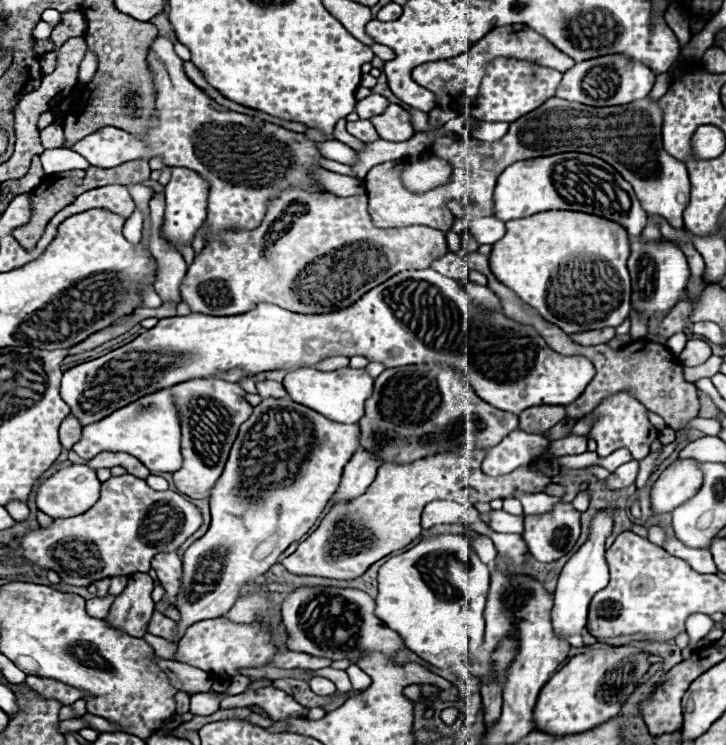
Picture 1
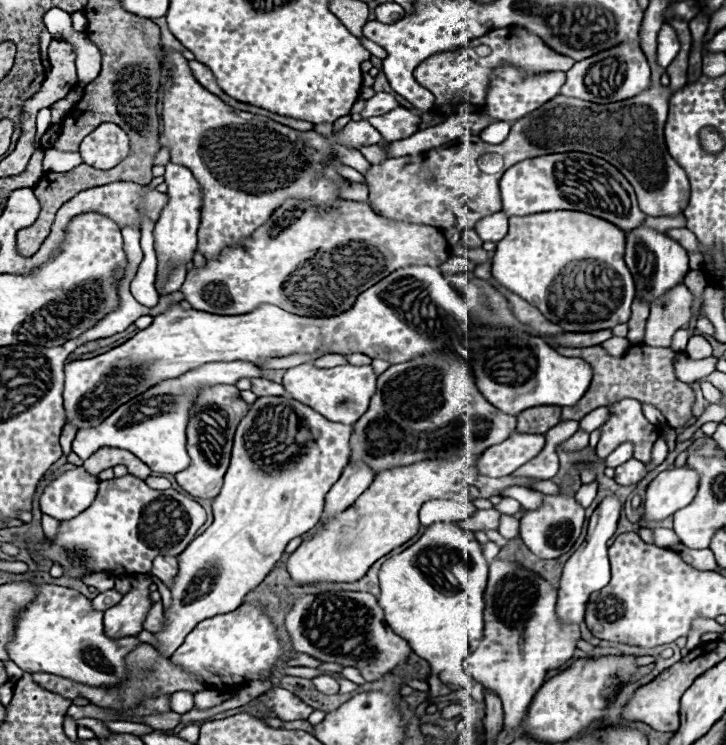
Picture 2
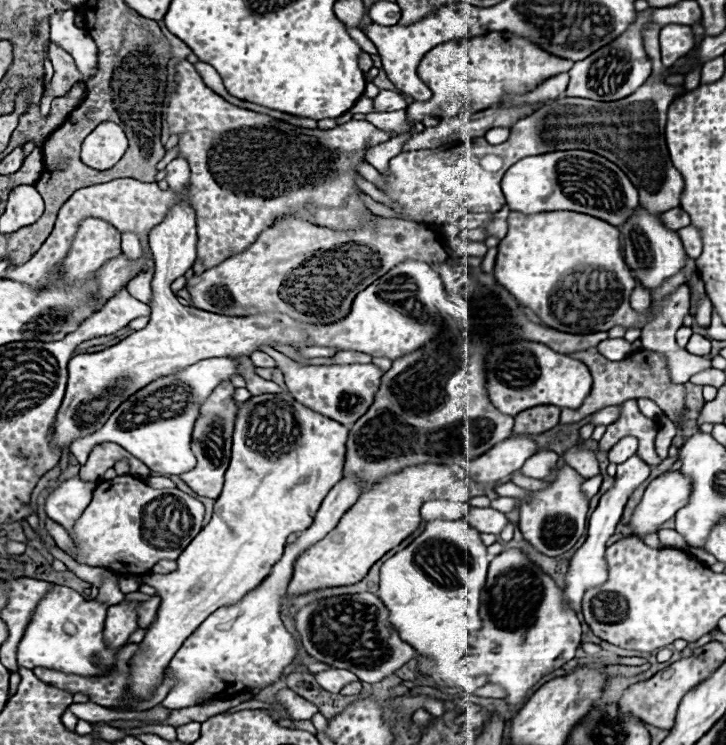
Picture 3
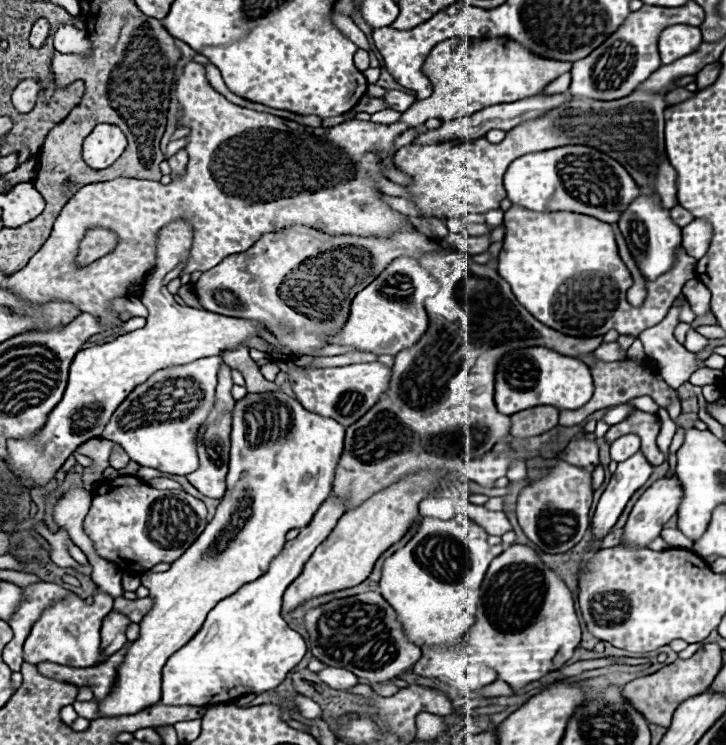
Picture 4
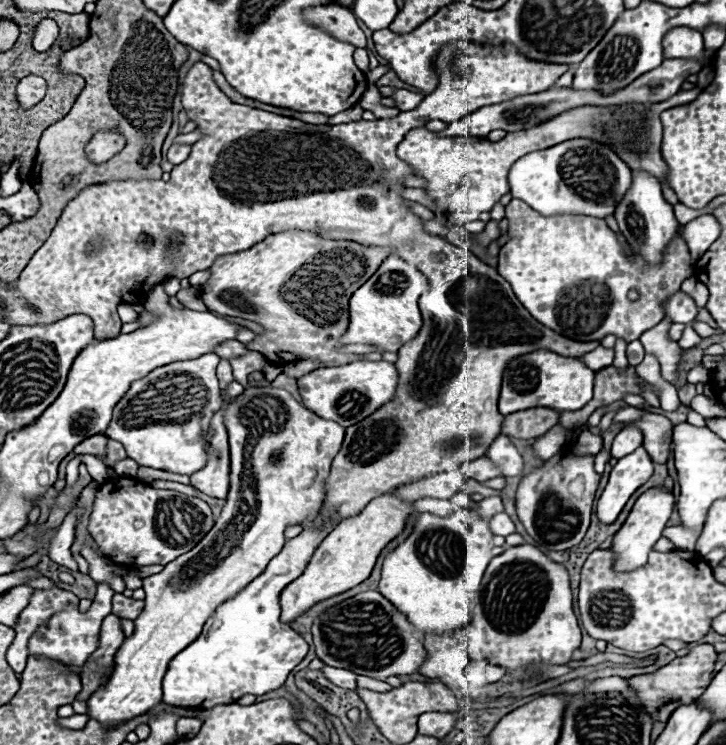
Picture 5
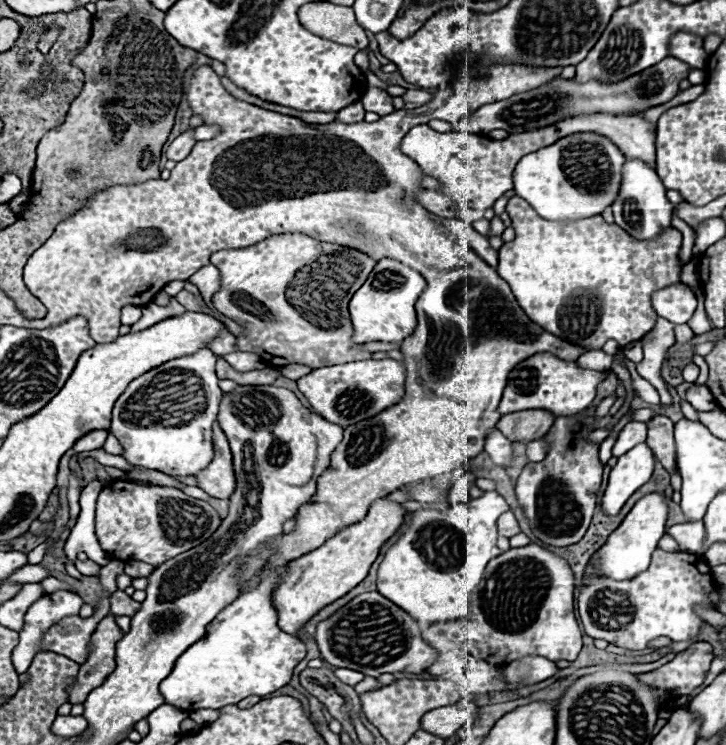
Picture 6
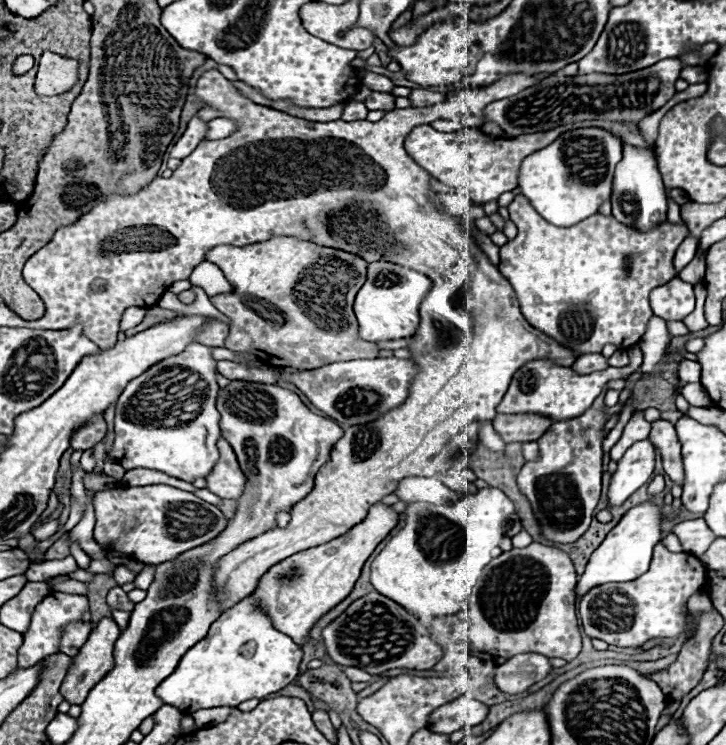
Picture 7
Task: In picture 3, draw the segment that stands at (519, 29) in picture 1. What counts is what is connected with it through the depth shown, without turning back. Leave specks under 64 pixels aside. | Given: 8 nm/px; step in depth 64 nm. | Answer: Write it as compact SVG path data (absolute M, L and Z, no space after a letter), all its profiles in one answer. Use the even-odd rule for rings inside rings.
M490 32L486 36L450 41L432 48L418 74L432 90L432 98L426 102L412 102L406 108L410 122L422 122L426 116L434 118L458 118L466 112L480 112L502 102L502 96L520 96L532 92L544 80L568 72L572 60L562 60L540 50L532 42L514 36L510 32Z

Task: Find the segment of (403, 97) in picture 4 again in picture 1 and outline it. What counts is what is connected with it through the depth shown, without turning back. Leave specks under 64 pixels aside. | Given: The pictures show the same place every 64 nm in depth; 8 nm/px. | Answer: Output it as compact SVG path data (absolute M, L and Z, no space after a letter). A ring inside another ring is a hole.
M370 94L368 98L360 100L356 104L356 112L360 118L372 118L372 116L378 116L378 112L384 112L386 110L386 104L390 104L384 96L380 94Z

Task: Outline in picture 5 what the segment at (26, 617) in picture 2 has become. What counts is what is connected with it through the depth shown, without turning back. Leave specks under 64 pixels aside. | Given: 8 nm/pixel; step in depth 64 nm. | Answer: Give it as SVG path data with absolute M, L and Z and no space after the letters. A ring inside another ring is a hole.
M102 582L98 584L98 592L96 598L90 606L90 610L86 614L78 612L78 606L66 608L60 614L54 614L46 626L38 628L36 634L30 638L30 654L32 656L50 656L56 660L62 660L66 664L74 664L74 666L84 666L90 658L90 654L98 648L98 632L100 632L100 624L102 620L110 614L112 610L112 596L114 590L110 588L110 584Z

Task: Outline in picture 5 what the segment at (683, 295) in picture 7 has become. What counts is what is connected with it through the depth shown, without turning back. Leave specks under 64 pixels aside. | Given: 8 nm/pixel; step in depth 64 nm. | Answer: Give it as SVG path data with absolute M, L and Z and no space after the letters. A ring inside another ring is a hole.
M678 290L664 302L664 314L672 322L690 324L690 322L694 322L696 314L698 314L698 308L696 308L696 302L688 294Z

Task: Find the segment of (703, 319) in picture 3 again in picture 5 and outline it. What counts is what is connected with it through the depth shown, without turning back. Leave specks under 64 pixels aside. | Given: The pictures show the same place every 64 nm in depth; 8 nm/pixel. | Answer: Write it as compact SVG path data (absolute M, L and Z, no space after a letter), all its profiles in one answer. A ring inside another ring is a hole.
M688 278L688 280L682 282L682 290L696 300L698 308L706 306L706 302L708 302L708 288L702 282L698 282L696 278Z

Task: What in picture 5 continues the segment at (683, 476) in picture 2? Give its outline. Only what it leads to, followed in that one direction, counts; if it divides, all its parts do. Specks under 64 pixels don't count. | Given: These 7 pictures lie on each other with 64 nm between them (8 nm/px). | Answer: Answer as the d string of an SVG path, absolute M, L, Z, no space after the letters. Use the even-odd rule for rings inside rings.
M650 488L648 492L644 492L644 494L636 500L636 504L634 504L630 516L626 518L626 522L622 524L622 528L614 534L612 548L608 548L610 552L616 554L616 556L614 556L614 564L612 564L614 572L622 574L622 572L630 572L630 570L642 568L642 566L646 564L648 554L652 552L654 544L656 544L658 538L662 536L662 530L666 528L666 522L668 522L670 514L672 514L674 502L676 502L676 500L674 500L674 494L668 492L666 488Z

